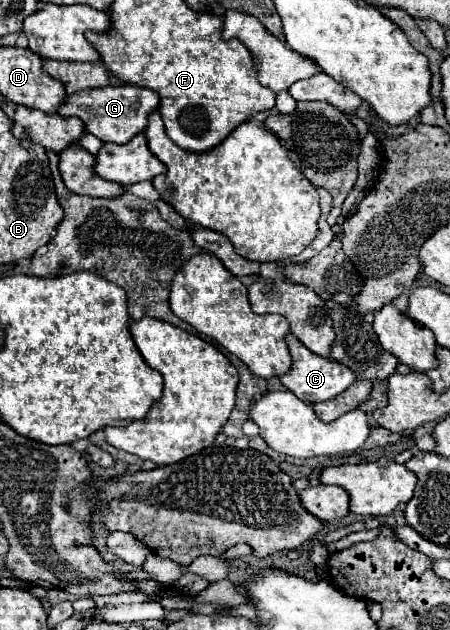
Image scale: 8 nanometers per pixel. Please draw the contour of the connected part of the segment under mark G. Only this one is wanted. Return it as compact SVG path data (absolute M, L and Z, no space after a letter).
M122 84L122 86L104 86L96 90L80 90L70 94L64 104L60 106L58 114L60 116L78 116L84 122L86 132L94 134L102 142L114 142L114 144L126 144L132 140L136 134L144 132L148 126L148 114L158 108L160 96L142 86L132 86L132 84Z

